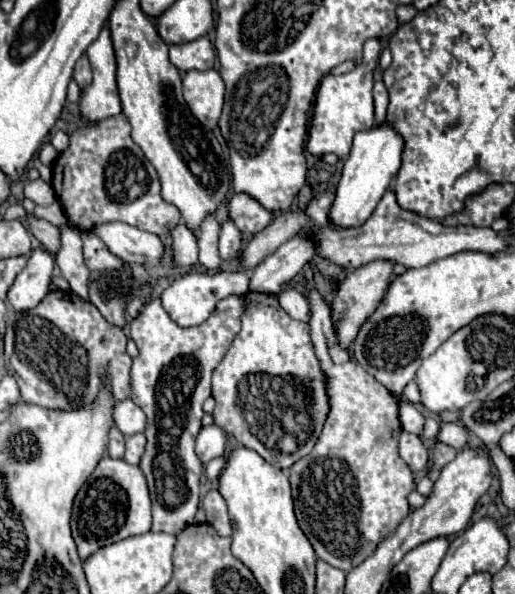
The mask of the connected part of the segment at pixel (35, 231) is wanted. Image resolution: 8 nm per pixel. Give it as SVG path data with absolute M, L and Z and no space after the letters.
M27 214L23 222L25 222L27 228L31 230L31 234L33 234L51 254L57 254L57 250L59 250L59 228L57 228L57 226L53 226L53 224L47 222L47 220L41 220L41 218L33 216L33 214Z

